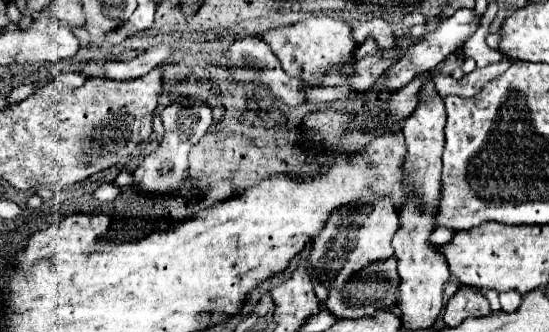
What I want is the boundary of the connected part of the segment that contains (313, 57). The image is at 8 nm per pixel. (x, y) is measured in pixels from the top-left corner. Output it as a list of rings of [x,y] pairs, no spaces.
[[[312,16],[312,18],[300,20],[296,24],[272,28],[272,30],[264,32],[260,38],[278,56],[278,60],[282,62],[282,68],[286,70],[286,74],[290,74],[290,76],[306,76],[304,80],[308,84],[318,86],[316,78],[320,78],[332,66],[338,66],[340,72],[352,72],[352,68],[344,68],[350,52],[354,50],[352,28],[348,24],[344,24],[344,22],[334,20],[334,18]]]

